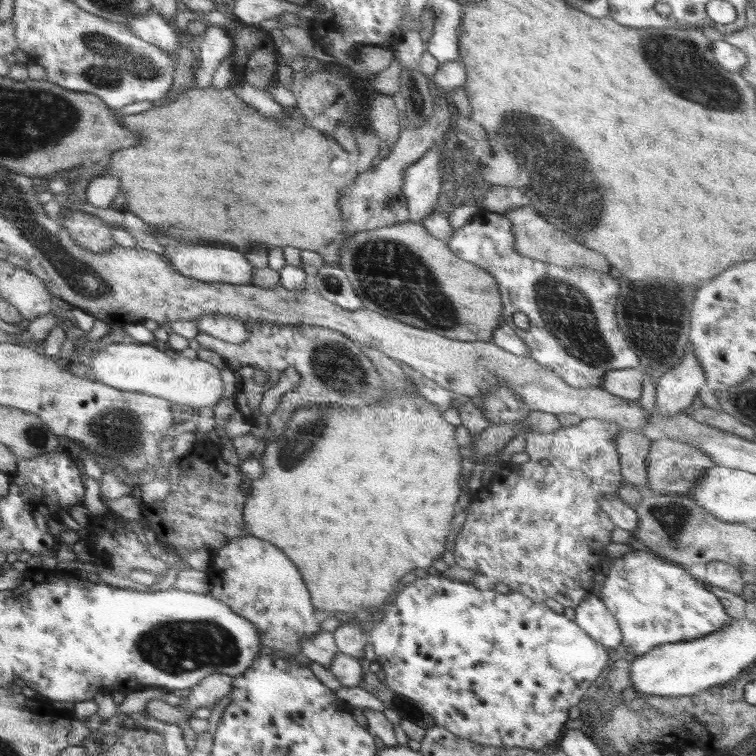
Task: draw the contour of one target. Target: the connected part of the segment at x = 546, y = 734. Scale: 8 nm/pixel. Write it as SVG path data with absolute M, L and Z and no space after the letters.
M442 574L430 575L408 584L396 598L394 604L384 608L384 617L369 629L369 643L374 647L376 662L384 670L386 681L390 689L396 691L405 700L411 700L420 705L424 719L443 726L455 735L470 738L476 742L497 747L522 747L538 751L543 746L550 746L562 732L562 726L567 722L568 712L572 706L580 705L582 696L588 687L605 673L612 660L611 654L602 644L595 642L574 621L568 619L564 613L548 608L543 602L538 603L526 595L502 588L480 590L470 582L446 578Z

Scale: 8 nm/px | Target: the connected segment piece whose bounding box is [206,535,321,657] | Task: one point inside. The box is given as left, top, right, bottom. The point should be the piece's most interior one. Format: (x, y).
(253, 577)

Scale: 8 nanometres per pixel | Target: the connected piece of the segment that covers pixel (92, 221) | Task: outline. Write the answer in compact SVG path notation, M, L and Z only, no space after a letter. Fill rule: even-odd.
M73 210L61 218L64 219L64 228L82 248L102 253L117 245L112 237L110 220L106 217L96 217L81 210Z

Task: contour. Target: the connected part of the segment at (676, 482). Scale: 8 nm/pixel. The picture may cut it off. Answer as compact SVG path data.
M672 438L656 440L646 456L646 471L648 471L648 489L656 495L672 493L687 494L696 486L696 482L702 478L702 474L714 466L712 457L708 457L702 449L695 448Z

